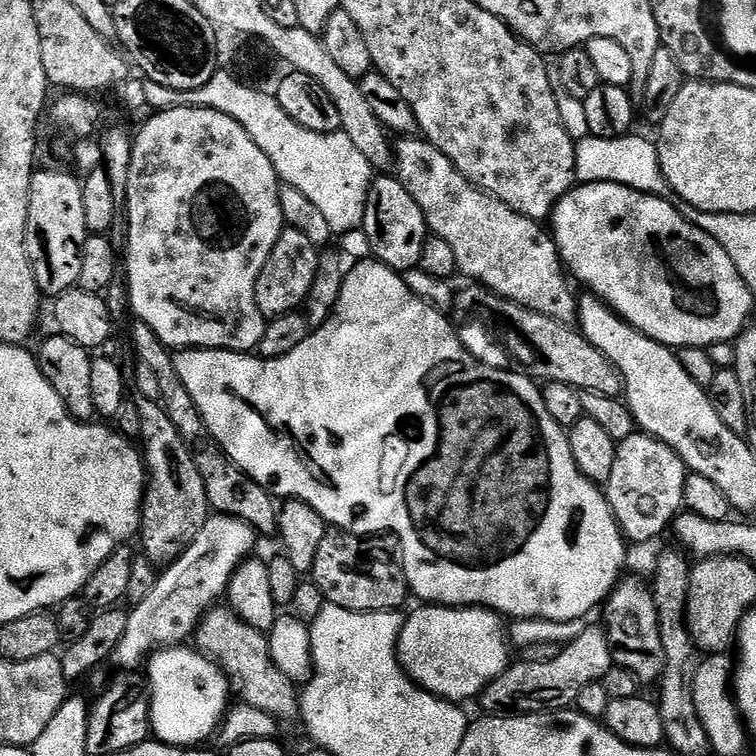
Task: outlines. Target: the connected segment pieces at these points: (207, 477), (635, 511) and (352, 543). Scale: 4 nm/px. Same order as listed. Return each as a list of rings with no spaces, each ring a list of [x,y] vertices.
[[[208,442],[205,448],[197,447],[194,455],[198,474],[202,474],[202,486],[206,486],[208,506],[213,513],[244,520],[261,537],[277,535],[278,504],[272,493],[249,478],[215,443]]]
[[[637,430],[630,438],[619,441],[614,458],[614,471],[610,474],[606,485],[608,505],[623,532],[625,541],[636,544],[648,544],[655,536],[669,531],[670,525],[684,508],[682,490],[688,477],[685,457],[679,456],[673,448],[656,439],[652,435]]]
[[[329,530],[326,538],[322,538],[322,546],[318,546],[318,558],[314,558],[310,580],[327,603],[342,606],[342,610],[394,612],[403,609],[403,604],[410,600],[403,567],[397,561],[395,564],[386,553],[371,552],[364,544],[367,543],[351,532]]]

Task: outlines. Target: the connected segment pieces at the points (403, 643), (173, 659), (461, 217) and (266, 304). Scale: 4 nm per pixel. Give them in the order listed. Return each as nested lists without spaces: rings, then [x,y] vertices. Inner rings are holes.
[[[420,606],[413,616],[405,619],[396,654],[400,667],[419,688],[444,700],[465,702],[475,701],[487,684],[508,669],[508,648],[505,621],[490,608]]]
[[[169,646],[152,653],[147,661],[146,688],[150,693],[150,732],[162,744],[200,746],[215,737],[225,712],[230,707],[230,681],[219,664],[192,646]]]
[[[423,138],[395,141],[394,172],[418,202],[429,233],[446,238],[453,248],[461,277],[469,276],[479,287],[538,314],[565,322],[577,319],[577,293],[572,293],[556,241],[541,221],[510,210],[506,202],[471,184],[442,150]]]
[[[285,227],[278,242],[274,242],[274,250],[270,250],[270,258],[266,258],[266,266],[262,266],[262,274],[258,274],[256,283],[256,305],[265,321],[282,318],[282,314],[305,307],[310,286],[314,286],[314,278],[318,274],[319,261],[318,245],[310,242],[310,238],[299,230]]]

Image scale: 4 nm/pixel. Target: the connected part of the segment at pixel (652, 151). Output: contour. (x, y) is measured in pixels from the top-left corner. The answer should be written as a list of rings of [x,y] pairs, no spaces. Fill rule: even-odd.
[[[629,134],[622,138],[598,138],[589,136],[576,146],[576,179],[582,184],[597,182],[614,182],[622,186],[630,186],[639,192],[651,196],[672,196],[672,188],[660,169],[660,154],[655,143],[652,144],[644,136]]]

